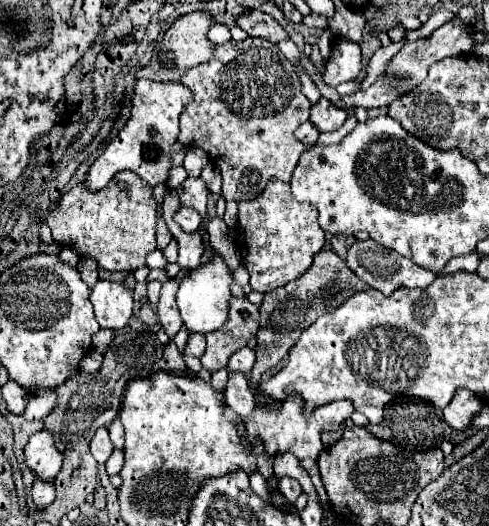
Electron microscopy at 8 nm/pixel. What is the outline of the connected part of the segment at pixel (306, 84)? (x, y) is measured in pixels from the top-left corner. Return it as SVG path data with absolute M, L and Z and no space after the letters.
M301 71L299 73L299 77L301 77L301 83L303 83L303 93L305 93L305 97L311 101L311 105L315 105L317 101L319 101L319 91L317 91L317 87L315 87L315 83L309 79L309 75L305 73L305 71Z

